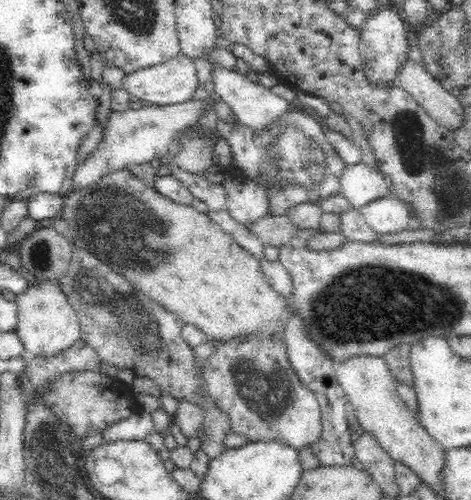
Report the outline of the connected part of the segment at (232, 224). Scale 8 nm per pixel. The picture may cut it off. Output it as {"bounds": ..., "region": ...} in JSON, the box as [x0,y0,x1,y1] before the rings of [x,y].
{"bounds":[204,206,264,258],"region":[[[227,206],[218,211],[208,209],[204,215],[210,222],[216,224],[225,232],[225,234],[234,237],[235,241],[243,245],[245,249],[249,249],[249,251],[253,252],[253,255],[257,256],[257,258],[263,258],[264,247],[262,244],[249,234],[247,227],[243,223],[237,221],[237,219],[231,215],[231,211],[229,211]]]}

